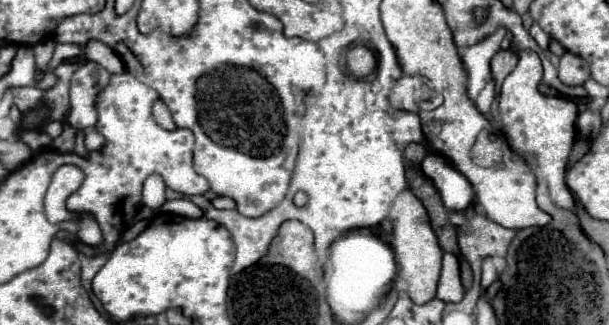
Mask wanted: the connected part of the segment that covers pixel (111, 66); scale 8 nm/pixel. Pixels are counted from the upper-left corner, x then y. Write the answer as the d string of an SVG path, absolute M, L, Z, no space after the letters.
M88 41L88 45L84 47L84 55L88 61L102 65L110 73L122 73L124 71L120 57L112 49L108 49L108 45L104 45L102 41Z

